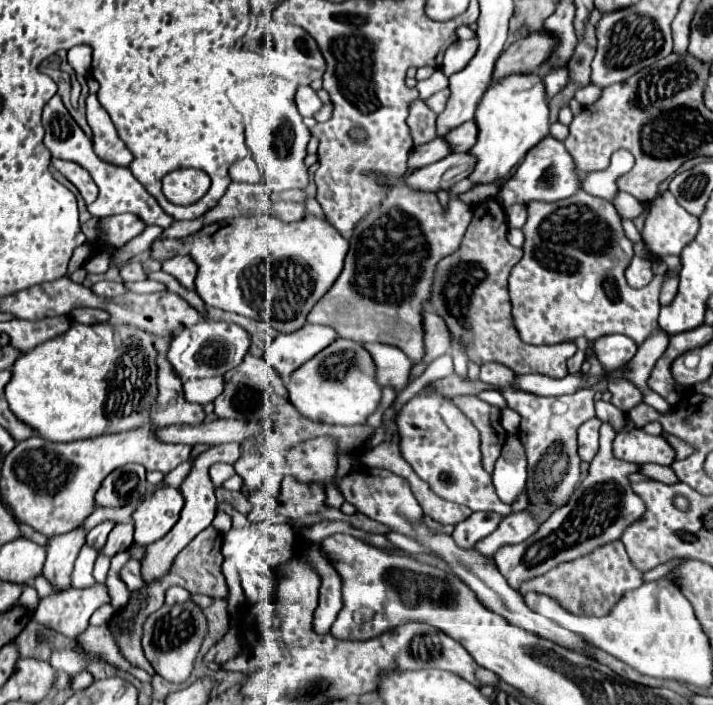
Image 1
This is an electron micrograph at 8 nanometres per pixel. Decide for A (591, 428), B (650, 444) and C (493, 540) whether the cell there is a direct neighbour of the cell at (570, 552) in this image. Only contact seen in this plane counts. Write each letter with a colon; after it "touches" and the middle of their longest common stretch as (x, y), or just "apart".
A: touches (598, 443)
B: touches (620, 458)
C: touches (516, 542)

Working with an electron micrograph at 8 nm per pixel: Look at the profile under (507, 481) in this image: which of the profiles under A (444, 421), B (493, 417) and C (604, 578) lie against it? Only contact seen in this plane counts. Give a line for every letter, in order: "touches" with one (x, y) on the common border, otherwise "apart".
A: touches (497, 493)
B: touches (499, 455)
C: apart

